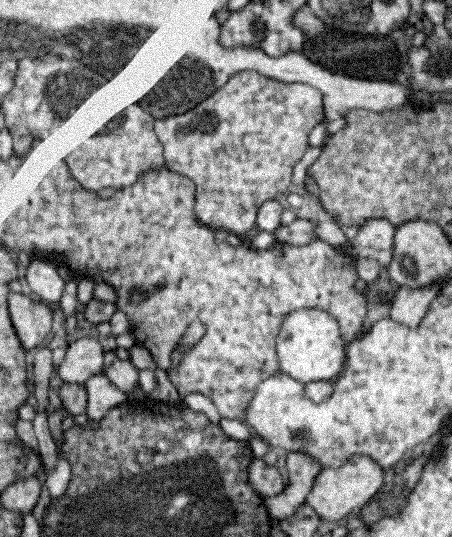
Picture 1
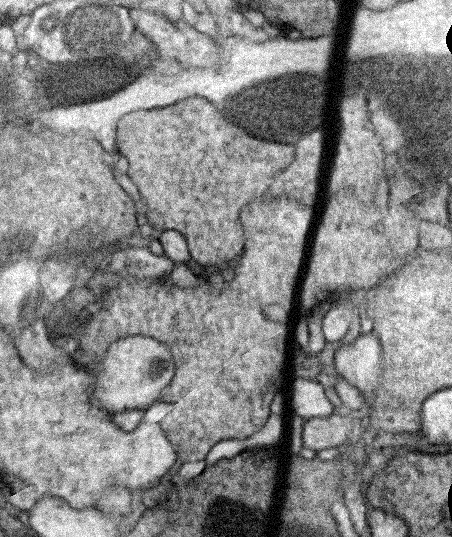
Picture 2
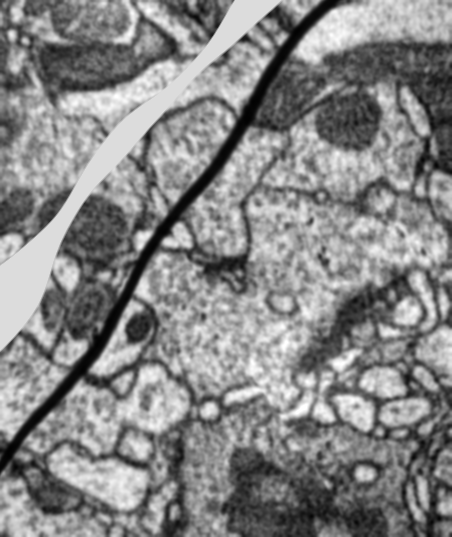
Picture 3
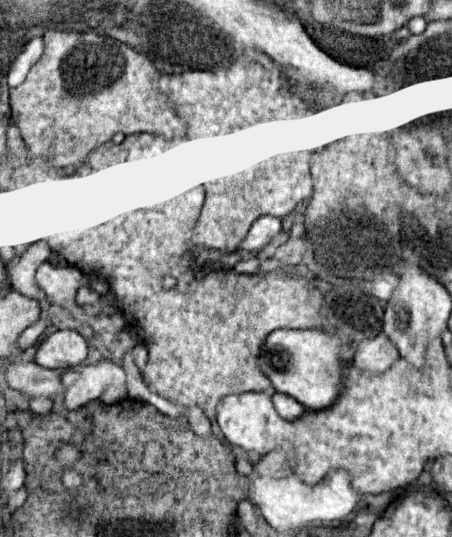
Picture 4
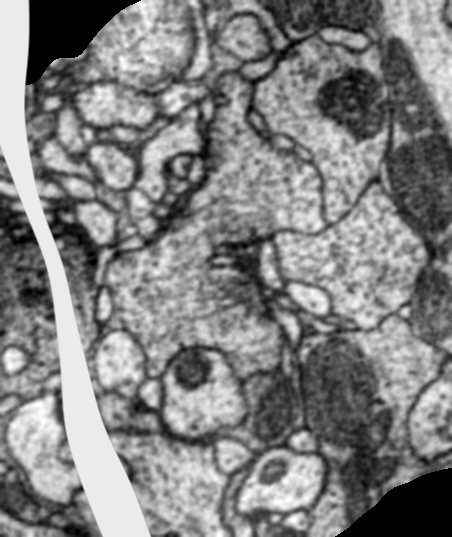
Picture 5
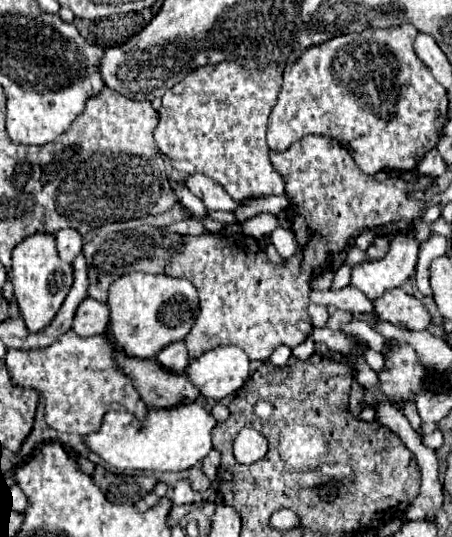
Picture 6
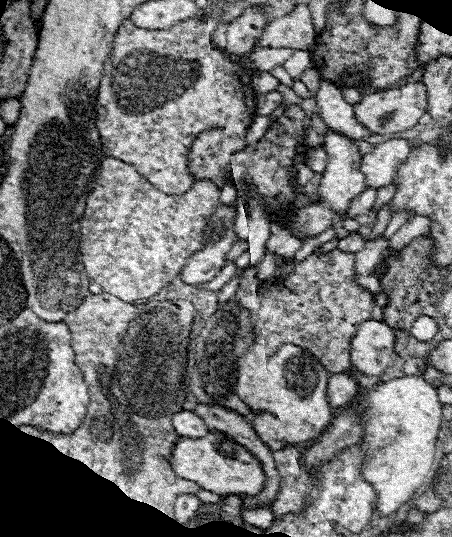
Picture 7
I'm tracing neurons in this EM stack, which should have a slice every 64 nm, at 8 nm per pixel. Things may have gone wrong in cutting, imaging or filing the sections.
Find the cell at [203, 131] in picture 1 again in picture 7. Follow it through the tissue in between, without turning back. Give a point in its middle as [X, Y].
[135, 240]

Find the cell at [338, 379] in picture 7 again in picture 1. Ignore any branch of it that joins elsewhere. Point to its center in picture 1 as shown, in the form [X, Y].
[318, 392]

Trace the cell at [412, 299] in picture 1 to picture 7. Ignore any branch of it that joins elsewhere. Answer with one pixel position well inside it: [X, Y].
[276, 432]

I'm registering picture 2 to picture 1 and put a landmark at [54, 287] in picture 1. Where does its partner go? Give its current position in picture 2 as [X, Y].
[331, 326]

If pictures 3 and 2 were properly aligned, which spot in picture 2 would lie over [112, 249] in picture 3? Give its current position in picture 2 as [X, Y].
[106, 270]

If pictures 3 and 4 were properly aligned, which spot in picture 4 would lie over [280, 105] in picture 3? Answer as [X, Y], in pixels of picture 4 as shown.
[162, 47]

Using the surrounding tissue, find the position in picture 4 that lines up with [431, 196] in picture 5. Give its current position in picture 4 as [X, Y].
[206, 35]

